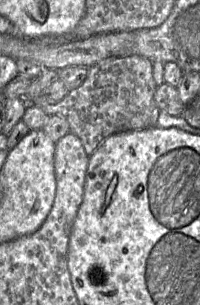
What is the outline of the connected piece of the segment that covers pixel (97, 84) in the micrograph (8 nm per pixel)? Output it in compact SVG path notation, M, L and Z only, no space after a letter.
M135 54L109 57L89 67L84 82L79 87L69 91L61 101L48 103L43 99L36 99L30 104L37 105L48 116L56 114L63 116L69 123L69 133L75 134L81 140L86 153L91 155L107 137L113 134L156 126L160 111L154 100L156 88L151 60Z

